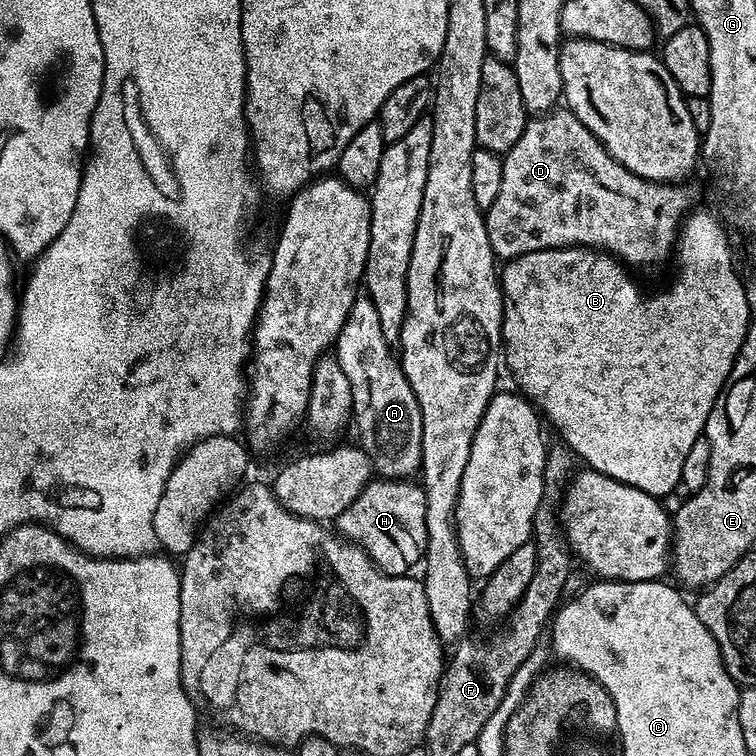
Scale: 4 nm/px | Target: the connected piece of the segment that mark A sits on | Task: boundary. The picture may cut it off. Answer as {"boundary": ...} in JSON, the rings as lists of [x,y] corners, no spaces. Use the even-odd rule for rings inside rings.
{"boundary":[[[357,298],[352,303],[350,314],[342,326],[334,345],[334,355],[350,378],[352,391],[352,414],[354,428],[360,435],[359,447],[370,458],[373,473],[385,480],[407,480],[415,477],[420,471],[422,462],[422,410],[418,406],[418,398],[400,368],[394,355],[393,345],[382,332],[382,322],[378,322],[378,310],[374,310],[374,302],[367,298]]]}

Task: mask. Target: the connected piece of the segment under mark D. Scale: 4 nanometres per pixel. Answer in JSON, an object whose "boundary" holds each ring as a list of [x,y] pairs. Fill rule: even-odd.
{"boundary":[[[557,106],[550,112],[537,115],[525,123],[522,130],[522,138],[514,142],[510,151],[503,153],[502,159],[502,190],[498,190],[498,198],[494,198],[494,206],[490,206],[484,212],[484,221],[486,222],[486,234],[490,238],[492,253],[501,261],[507,262],[513,260],[515,256],[530,254],[531,252],[541,252],[547,248],[590,248],[608,253],[609,256],[619,258],[625,265],[632,264],[660,264],[664,259],[673,255],[680,231],[680,225],[684,222],[684,217],[689,211],[688,192],[679,183],[659,184],[653,180],[643,180],[641,176],[636,176],[630,170],[626,170],[620,163],[610,155],[604,147],[578,122],[578,118],[571,112],[567,106]]]}

